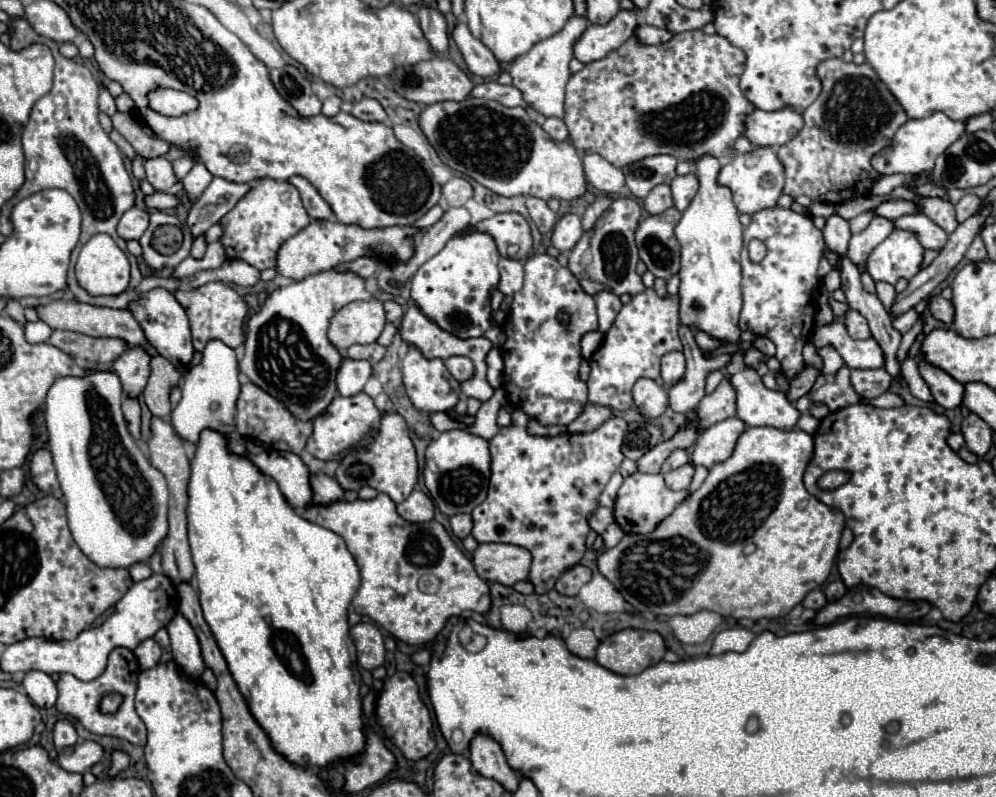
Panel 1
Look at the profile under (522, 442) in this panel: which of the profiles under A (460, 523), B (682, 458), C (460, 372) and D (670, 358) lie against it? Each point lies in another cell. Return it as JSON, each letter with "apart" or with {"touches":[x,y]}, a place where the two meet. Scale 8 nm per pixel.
{"A":{"touches":[473,523]},"B":"apart","C":"apart","D":"apart"}

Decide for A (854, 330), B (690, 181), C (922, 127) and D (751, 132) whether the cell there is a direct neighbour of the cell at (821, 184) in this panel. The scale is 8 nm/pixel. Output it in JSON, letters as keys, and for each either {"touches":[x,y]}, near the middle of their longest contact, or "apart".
{"A":"apart","B":"apart","C":{"touches":[882,149]},"D":{"touches":[795,135]}}

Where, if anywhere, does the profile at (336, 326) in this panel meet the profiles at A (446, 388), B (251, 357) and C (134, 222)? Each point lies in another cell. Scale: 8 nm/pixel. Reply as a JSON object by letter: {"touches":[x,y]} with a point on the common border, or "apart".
{"A":"apart","B":{"touches":[331,319]},"C":"apart"}

